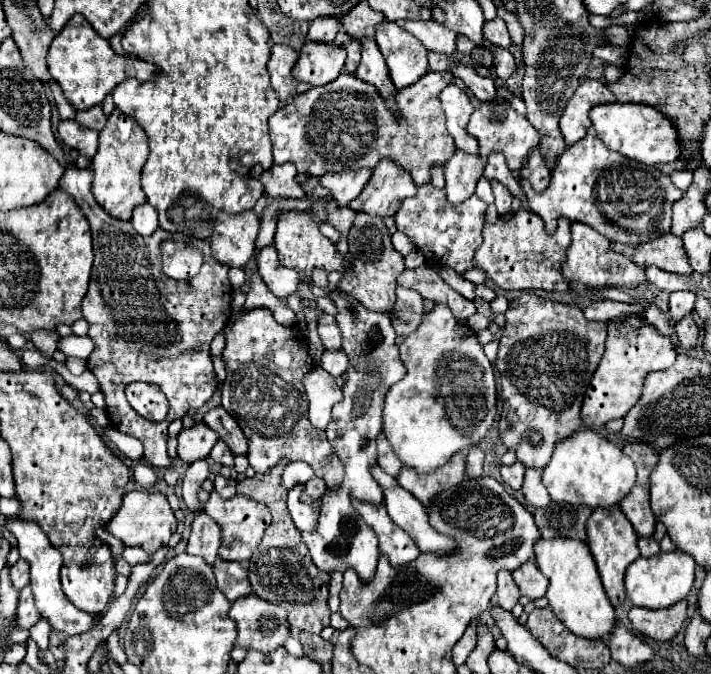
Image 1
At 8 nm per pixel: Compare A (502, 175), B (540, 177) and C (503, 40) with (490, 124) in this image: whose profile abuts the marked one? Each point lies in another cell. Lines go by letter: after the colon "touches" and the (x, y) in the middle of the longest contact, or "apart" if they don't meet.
A: touches (504, 160)
B: touches (527, 160)
C: apart

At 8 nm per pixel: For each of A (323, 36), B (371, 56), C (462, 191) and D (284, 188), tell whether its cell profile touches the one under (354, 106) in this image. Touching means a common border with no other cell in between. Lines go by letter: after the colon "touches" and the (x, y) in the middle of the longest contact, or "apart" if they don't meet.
A: apart
B: touches (380, 93)
C: touches (450, 158)
D: touches (287, 162)

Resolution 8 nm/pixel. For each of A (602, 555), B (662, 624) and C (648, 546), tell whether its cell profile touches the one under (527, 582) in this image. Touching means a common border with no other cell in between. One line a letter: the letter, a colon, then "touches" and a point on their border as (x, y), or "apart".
A: apart
B: apart
C: apart

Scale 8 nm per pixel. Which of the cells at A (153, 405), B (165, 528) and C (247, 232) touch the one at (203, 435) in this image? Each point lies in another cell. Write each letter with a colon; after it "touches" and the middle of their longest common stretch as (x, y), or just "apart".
A: apart
B: apart
C: apart

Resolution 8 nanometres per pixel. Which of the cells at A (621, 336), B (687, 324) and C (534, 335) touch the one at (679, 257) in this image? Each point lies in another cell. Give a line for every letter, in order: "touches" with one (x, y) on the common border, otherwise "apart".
A: apart
B: apart
C: apart

